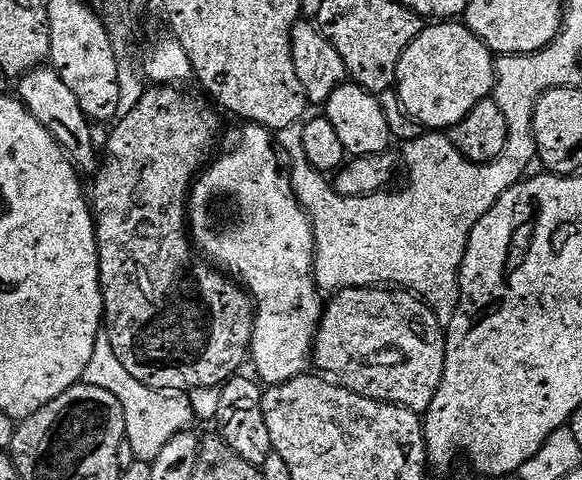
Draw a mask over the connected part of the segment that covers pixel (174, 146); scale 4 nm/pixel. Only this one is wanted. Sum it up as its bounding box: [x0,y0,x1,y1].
[93,86,255,394]

